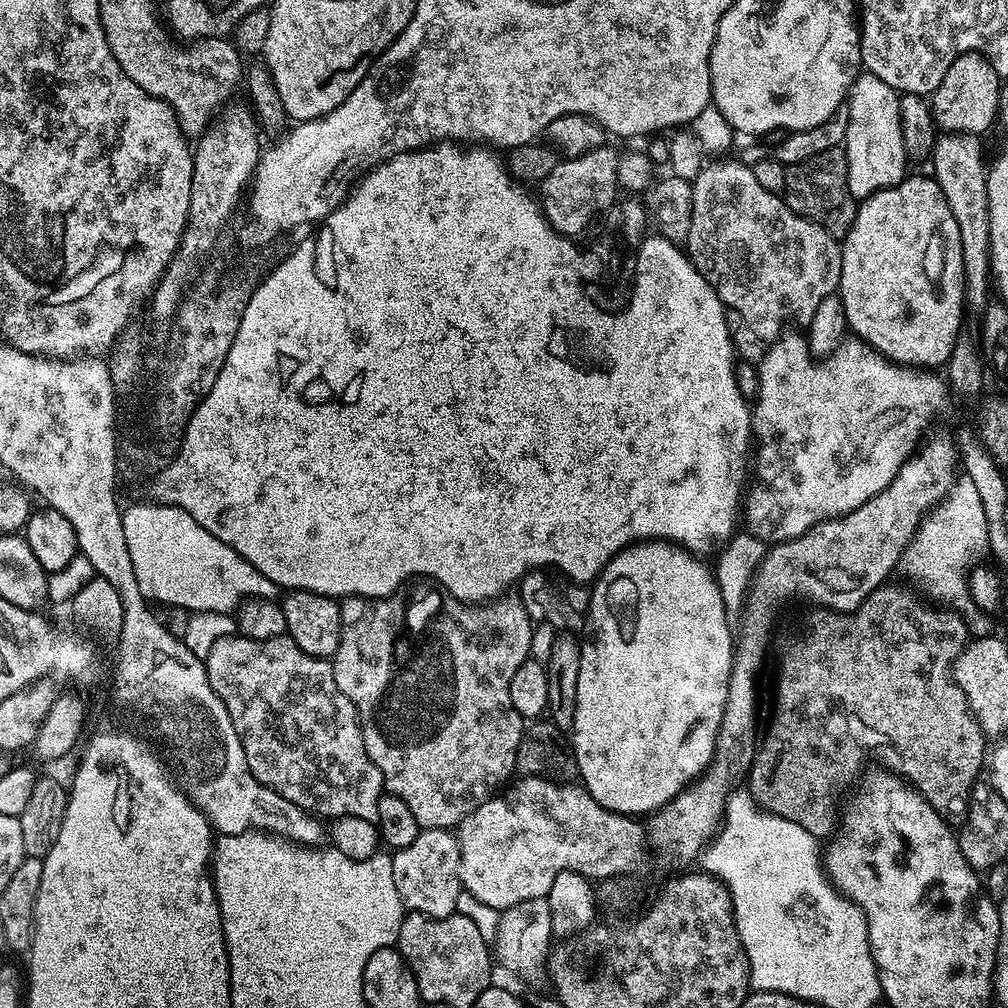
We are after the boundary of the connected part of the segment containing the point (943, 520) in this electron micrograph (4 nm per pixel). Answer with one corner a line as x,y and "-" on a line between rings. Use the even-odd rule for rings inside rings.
967,474
957,475
956,482
953,484
952,488
948,492
948,495
944,497
943,500
940,501
939,504
936,505
935,508
932,509
931,512
925,515
925,518
922,523
918,526
918,530
912,535
911,542
908,543
908,549
904,551
902,557
902,568
905,568
908,571
908,576
913,580
914,583
917,584
915,587
917,589
925,588
926,591
929,592
930,595
933,596
933,601
939,602
944,606
951,606
956,610
964,610
964,607
969,607
970,604
970,569
973,567
974,562
972,560
976,560
980,555
985,555
986,549
988,546
988,523
986,522
986,510
982,506
982,498
978,495
978,486
971,481
970,477

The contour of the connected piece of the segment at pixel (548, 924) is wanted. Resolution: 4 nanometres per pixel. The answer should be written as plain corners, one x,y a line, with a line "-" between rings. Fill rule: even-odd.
545,897
530,898
518,902
514,906
503,909
499,913
500,921
497,924
494,939
494,956
508,972
521,976
528,984
545,983
548,976
548,958
554,944
550,906

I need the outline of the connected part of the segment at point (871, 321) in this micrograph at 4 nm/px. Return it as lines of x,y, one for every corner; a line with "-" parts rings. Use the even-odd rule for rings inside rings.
931,175
912,176
900,181
900,183
878,190
872,196
859,201
856,217
850,226
850,230
842,241
842,278
838,295
846,322
851,335
855,339
864,341
873,352
881,355
894,364
903,364
909,370
936,370
939,364
947,365
952,359
952,351
955,348
956,339
959,338
966,313
966,297
964,294
964,271
962,270
962,242
958,234
958,222
954,222
954,214
950,214
950,202
946,202
946,194
938,186
938,182

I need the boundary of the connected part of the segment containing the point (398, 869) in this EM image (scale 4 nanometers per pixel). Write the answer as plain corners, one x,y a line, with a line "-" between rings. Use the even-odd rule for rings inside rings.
425,828
410,842
410,846
395,849
392,856
394,886
398,886
398,898
408,912
420,912
424,916
446,918
456,912
458,896
462,891
460,882
460,842
455,831
447,828

